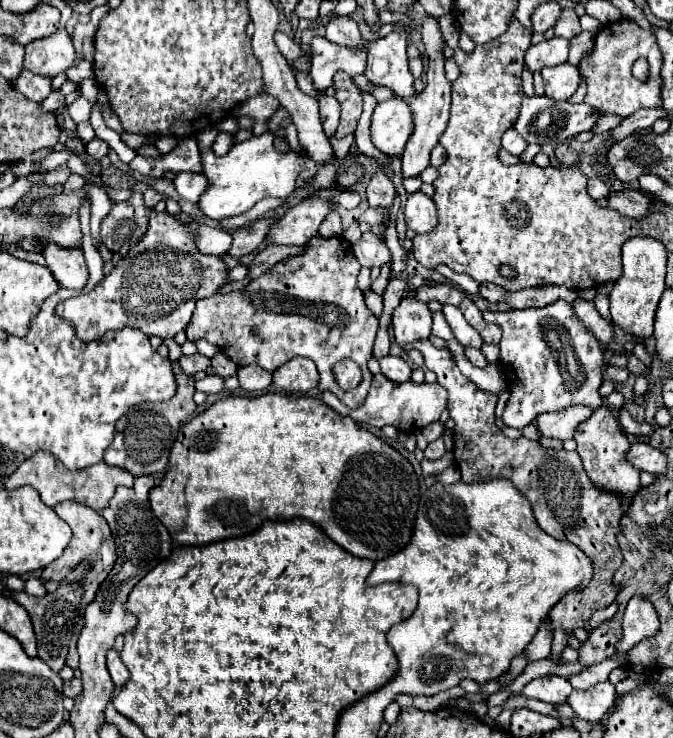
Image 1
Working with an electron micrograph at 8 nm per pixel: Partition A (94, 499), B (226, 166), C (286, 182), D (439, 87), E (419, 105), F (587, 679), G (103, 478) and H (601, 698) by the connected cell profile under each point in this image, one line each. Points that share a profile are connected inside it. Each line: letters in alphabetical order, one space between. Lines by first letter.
A G
B C
D E
F
H

